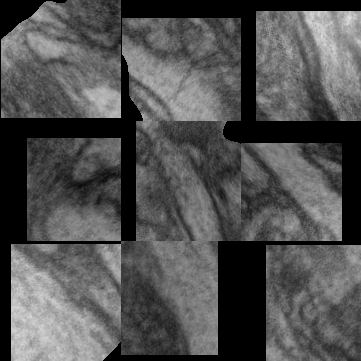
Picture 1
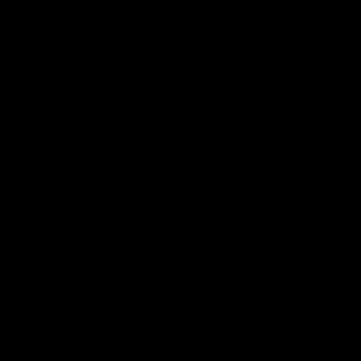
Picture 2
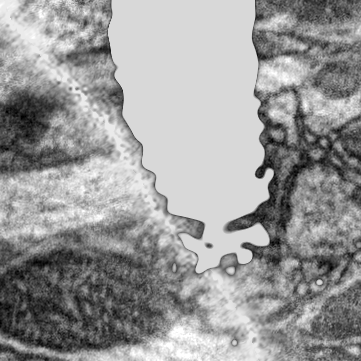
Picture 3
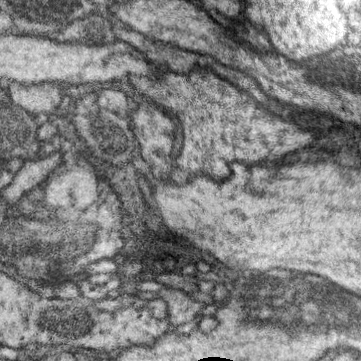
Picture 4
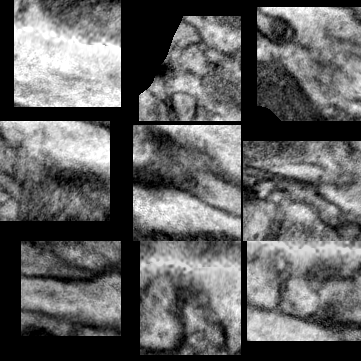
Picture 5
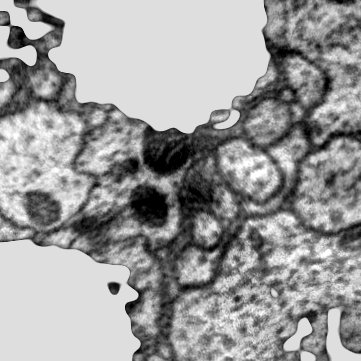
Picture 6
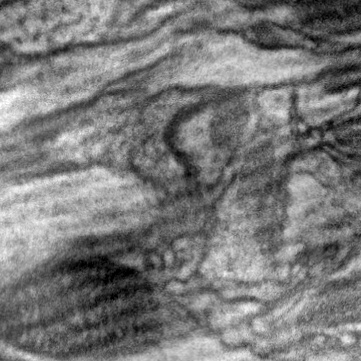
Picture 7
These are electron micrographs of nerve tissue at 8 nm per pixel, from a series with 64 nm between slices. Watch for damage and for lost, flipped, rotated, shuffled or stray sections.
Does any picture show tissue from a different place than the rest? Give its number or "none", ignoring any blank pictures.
6

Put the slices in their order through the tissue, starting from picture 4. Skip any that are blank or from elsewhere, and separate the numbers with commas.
4, 1, 5, 7, 3

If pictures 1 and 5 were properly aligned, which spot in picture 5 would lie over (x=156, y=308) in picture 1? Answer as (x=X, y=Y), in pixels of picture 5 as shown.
(x=88, y=24)

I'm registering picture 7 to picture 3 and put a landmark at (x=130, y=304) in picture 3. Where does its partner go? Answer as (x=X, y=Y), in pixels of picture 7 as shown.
(x=132, y=314)

